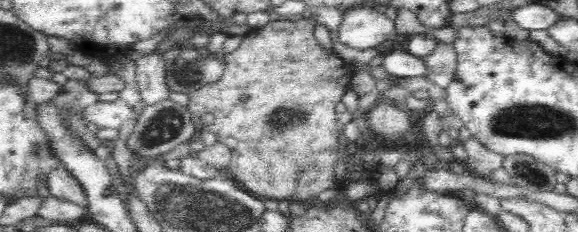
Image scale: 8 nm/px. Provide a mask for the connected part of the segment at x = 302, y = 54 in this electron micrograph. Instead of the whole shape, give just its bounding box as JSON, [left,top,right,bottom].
[186,17,354,204]

